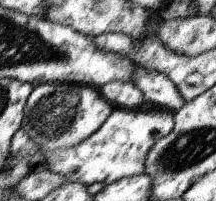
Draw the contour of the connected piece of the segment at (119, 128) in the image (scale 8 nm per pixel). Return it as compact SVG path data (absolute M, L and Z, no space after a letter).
M140 107L139 109L115 108L108 119L88 139L71 148L60 148L54 151L44 152L46 167L54 173L65 177L66 181L80 182L84 185L92 185L94 182L109 183L119 179L140 175L144 171L145 159L148 150L173 128L173 112L154 107Z

